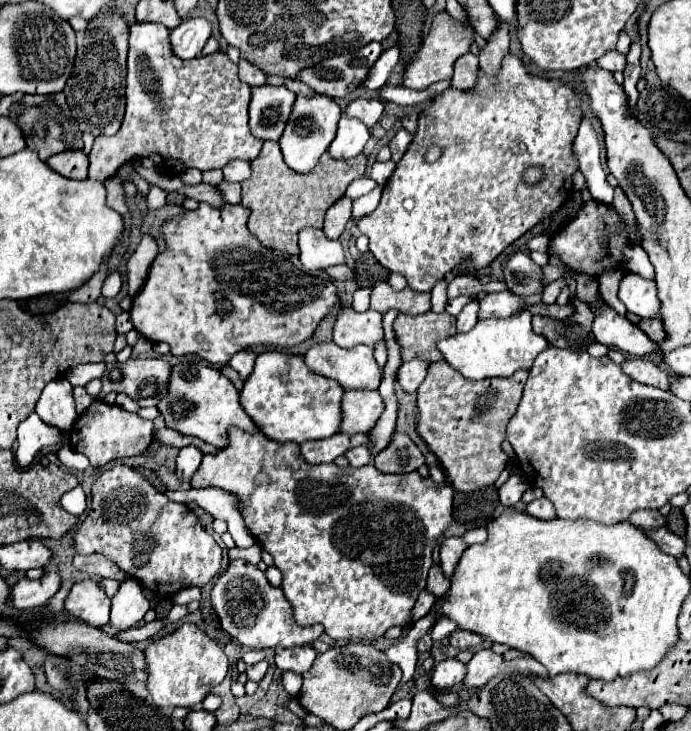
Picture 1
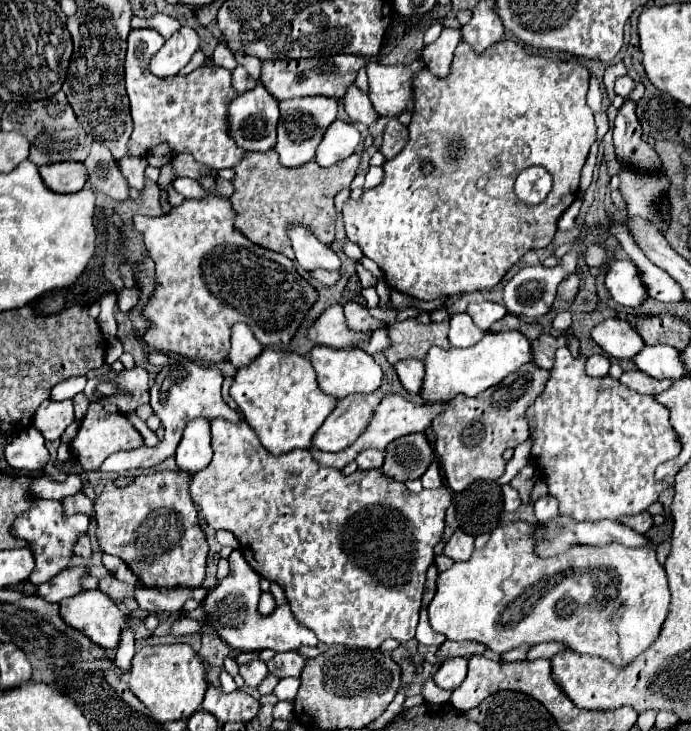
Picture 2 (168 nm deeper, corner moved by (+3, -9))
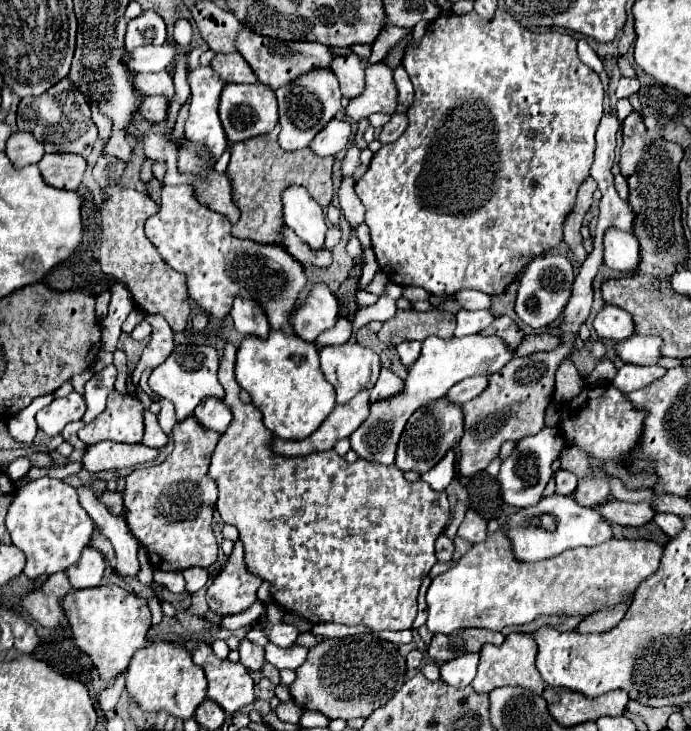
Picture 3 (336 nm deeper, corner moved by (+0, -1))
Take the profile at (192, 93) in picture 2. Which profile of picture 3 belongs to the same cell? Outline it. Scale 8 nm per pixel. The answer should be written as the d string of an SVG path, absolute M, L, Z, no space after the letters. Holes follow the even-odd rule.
M148 10L148 12L142 12L140 16L136 16L134 20L128 22L126 44L128 44L128 48L146 46L146 44L150 44L152 34L154 34L152 44L164 44L166 42L166 24L164 24L164 20L156 12Z

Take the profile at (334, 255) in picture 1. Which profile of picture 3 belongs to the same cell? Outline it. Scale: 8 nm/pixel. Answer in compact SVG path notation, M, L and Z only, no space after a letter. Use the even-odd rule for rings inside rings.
M288 186L282 192L284 224L292 228L310 248L320 250L328 230L324 208L314 202L304 186Z

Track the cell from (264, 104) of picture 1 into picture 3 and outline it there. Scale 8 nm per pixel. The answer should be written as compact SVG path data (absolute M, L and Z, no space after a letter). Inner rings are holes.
M262 82L224 84L224 90L220 94L220 120L222 120L224 132L226 132L226 138L230 144L270 132L278 122L274 90L270 86L264 86Z

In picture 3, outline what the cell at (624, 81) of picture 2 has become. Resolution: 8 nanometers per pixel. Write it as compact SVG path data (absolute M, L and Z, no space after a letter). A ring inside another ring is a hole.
M620 78L618 88L616 88L616 98L630 98L632 94L636 94L640 88L638 78Z

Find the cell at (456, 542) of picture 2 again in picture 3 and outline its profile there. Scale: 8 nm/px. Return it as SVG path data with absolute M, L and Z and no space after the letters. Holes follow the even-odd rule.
M468 510L460 528L458 528L458 536L466 538L474 544L484 542L486 540L486 518L480 518L480 514L476 514L474 510Z

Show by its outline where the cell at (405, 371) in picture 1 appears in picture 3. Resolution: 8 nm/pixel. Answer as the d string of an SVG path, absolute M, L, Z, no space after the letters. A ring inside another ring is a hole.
M400 342L400 346L396 346L396 350L398 350L402 364L408 368L420 356L420 342Z

